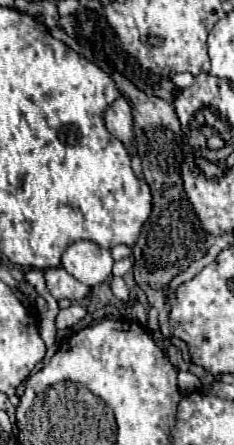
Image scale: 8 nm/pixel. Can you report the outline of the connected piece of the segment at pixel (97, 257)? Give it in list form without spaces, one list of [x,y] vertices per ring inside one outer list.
[[[78,240],[62,256],[62,268],[86,286],[98,286],[112,276],[112,256],[94,242]]]

